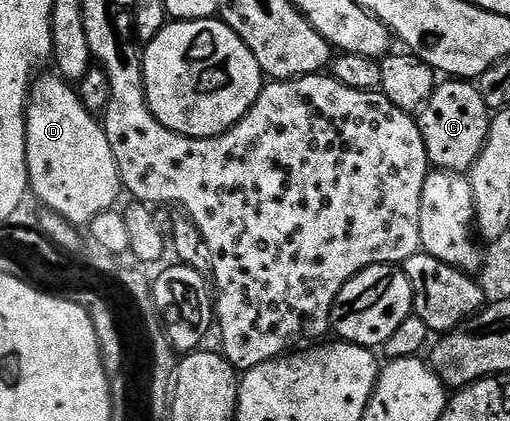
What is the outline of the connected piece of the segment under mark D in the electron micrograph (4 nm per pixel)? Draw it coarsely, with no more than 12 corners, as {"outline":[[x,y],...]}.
{"outline":[[34,79],[29,190],[87,228],[123,181],[74,85]]}

